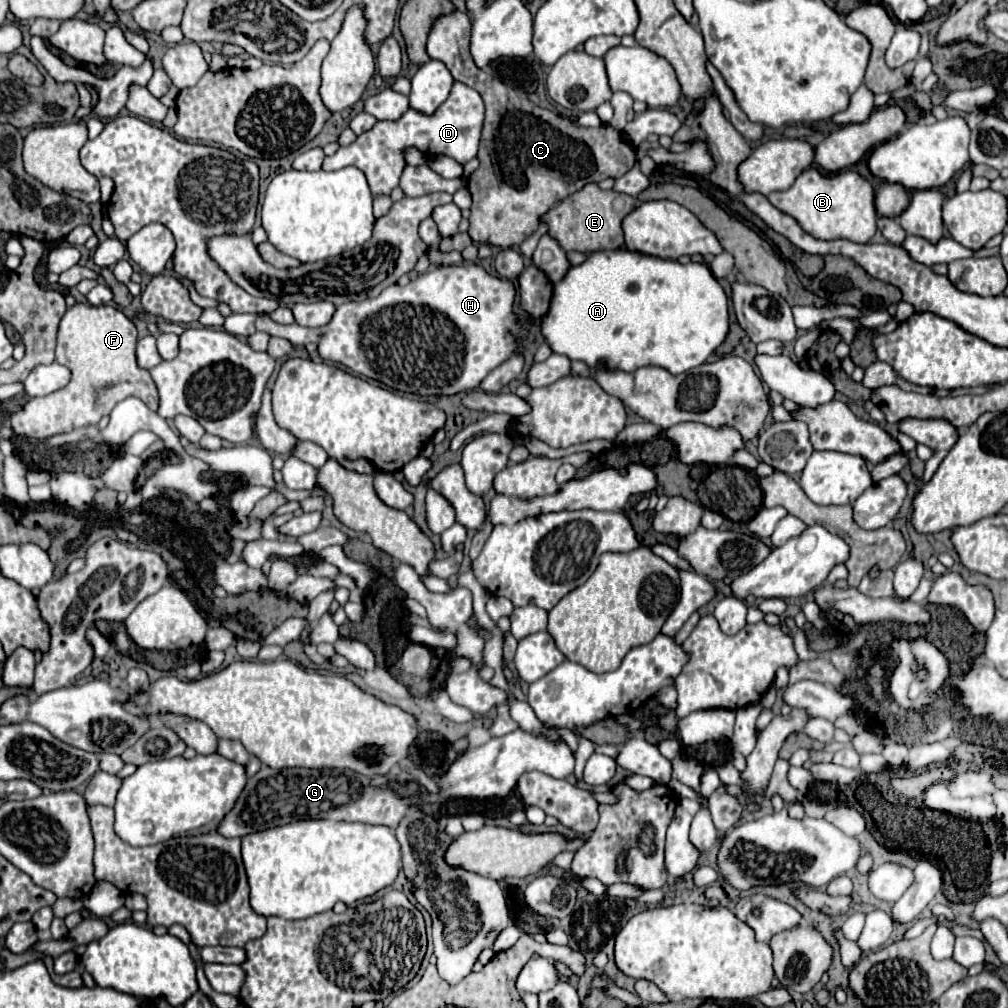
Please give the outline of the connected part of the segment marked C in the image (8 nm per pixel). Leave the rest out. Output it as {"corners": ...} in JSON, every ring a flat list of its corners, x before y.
{"corners":[[457,10,451,16,443,16,443,20,435,22,435,28,429,34,427,54,433,60,443,62,457,82,463,82,473,90,477,90,485,102,485,124,483,124,481,146,477,154,481,164,473,176,487,176,487,178,471,176,467,182,469,192,473,196,471,216,469,216,469,224,471,224,469,236,473,238,475,244,493,244,501,248,511,248,511,246,519,246,521,240,527,238,539,226,539,218,543,216,543,212,547,212,547,208,575,194,579,188,583,188,583,184,601,182,609,176,619,178,627,170,631,170,631,164,635,164,635,150,631,144,625,142,621,132,615,132,609,124,603,124,601,128,577,126,555,112,535,106,527,98,519,98,511,86,479,70,469,52,469,32,471,32,471,22,465,12]]}

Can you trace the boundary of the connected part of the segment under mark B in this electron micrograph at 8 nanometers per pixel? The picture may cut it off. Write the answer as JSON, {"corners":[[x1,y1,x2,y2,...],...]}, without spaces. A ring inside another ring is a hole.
{"corners":[[809,168,803,172,789,190,771,192,769,202,777,206,781,212,787,212,803,224,805,232,821,240,835,240,845,238,851,242,865,244,873,238,877,226,877,212,875,212,875,194,871,184,853,170,839,172,833,176,823,176,817,168]]}

